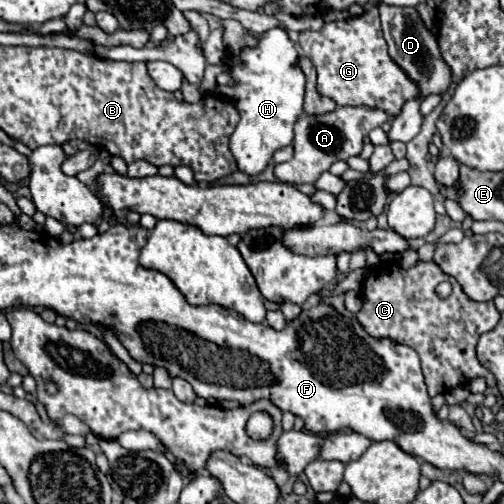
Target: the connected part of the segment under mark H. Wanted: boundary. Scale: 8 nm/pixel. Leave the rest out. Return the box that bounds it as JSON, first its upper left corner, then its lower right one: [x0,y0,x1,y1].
[216,27,304,175]

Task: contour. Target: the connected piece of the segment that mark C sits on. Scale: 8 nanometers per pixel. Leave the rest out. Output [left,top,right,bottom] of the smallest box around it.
[356,261,500,395]

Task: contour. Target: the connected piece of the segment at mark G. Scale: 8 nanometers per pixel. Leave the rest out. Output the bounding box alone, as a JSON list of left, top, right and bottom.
[300,5,420,117]

